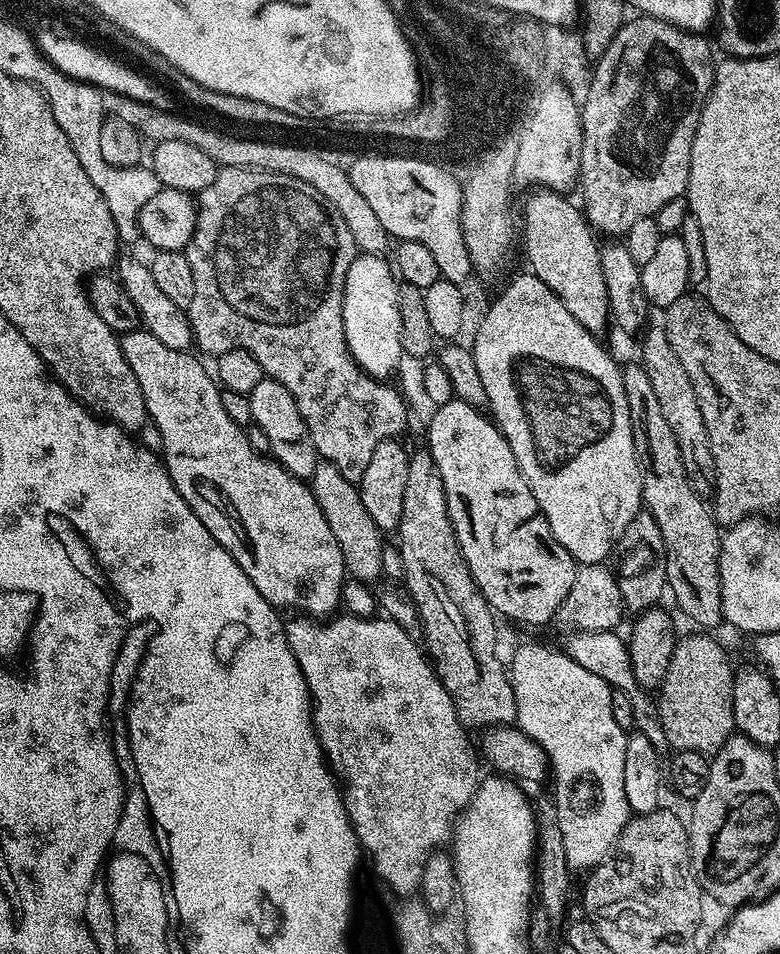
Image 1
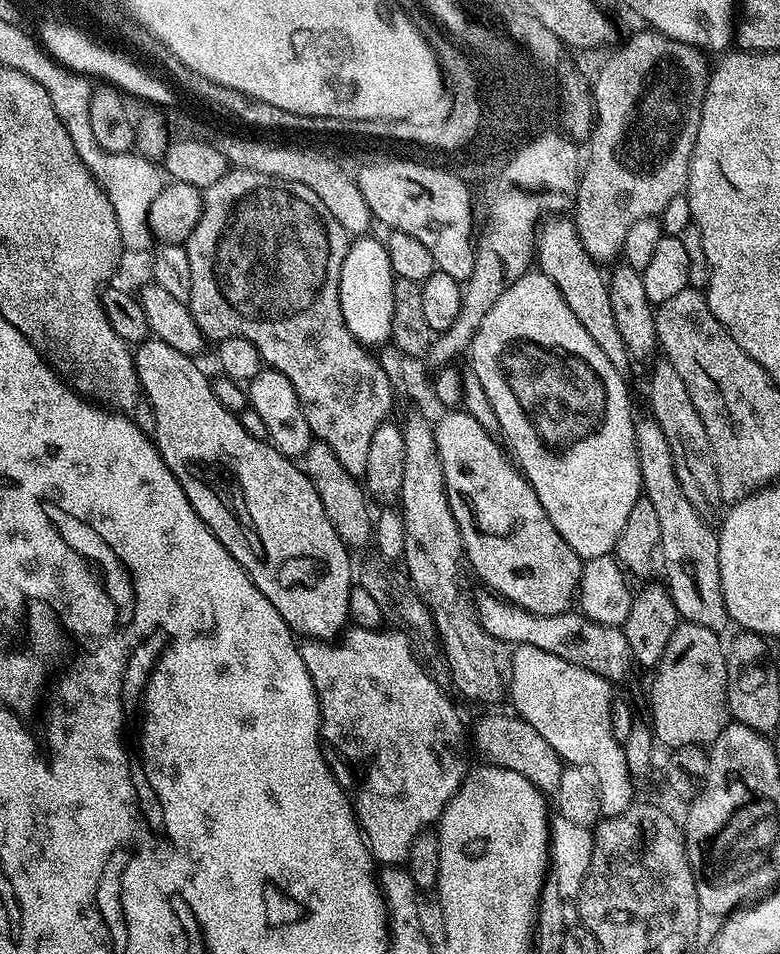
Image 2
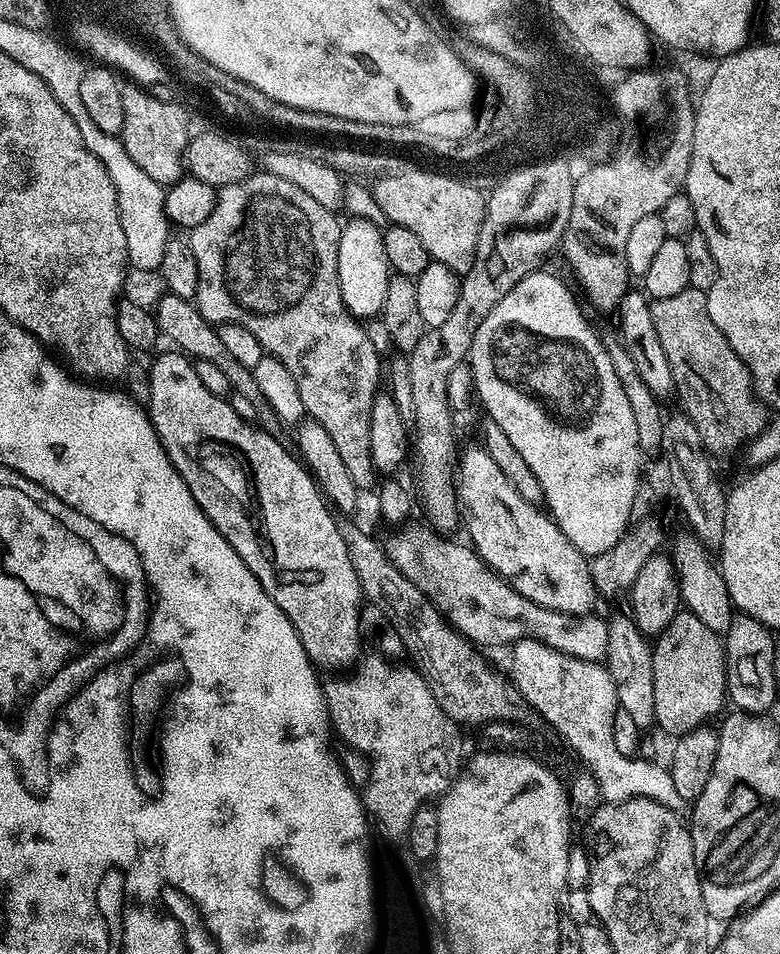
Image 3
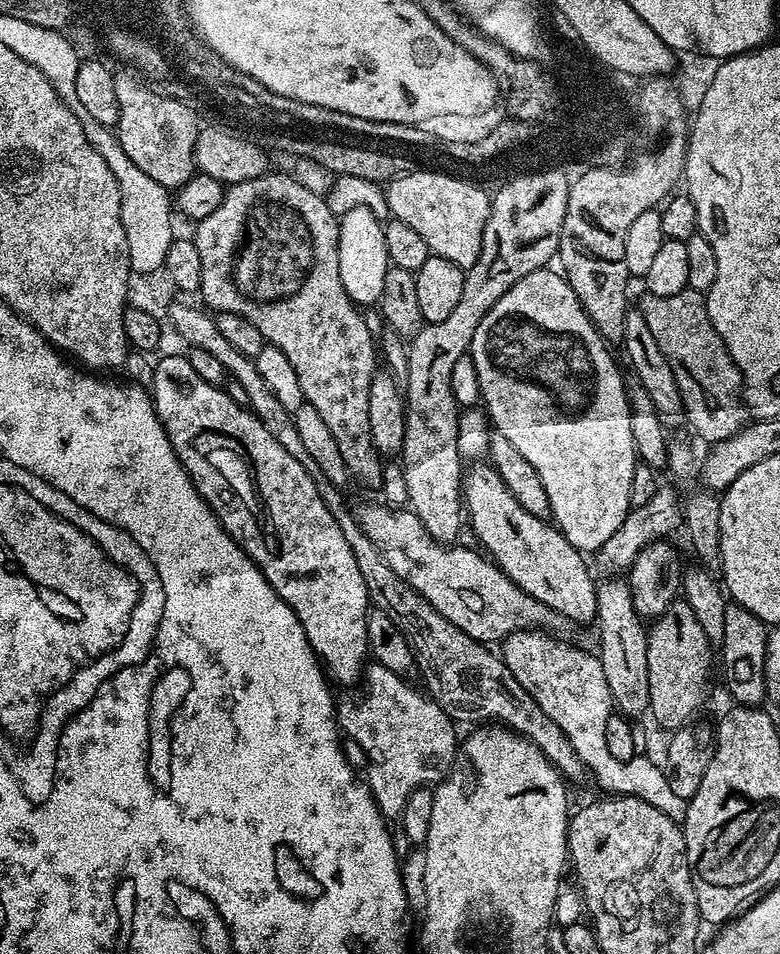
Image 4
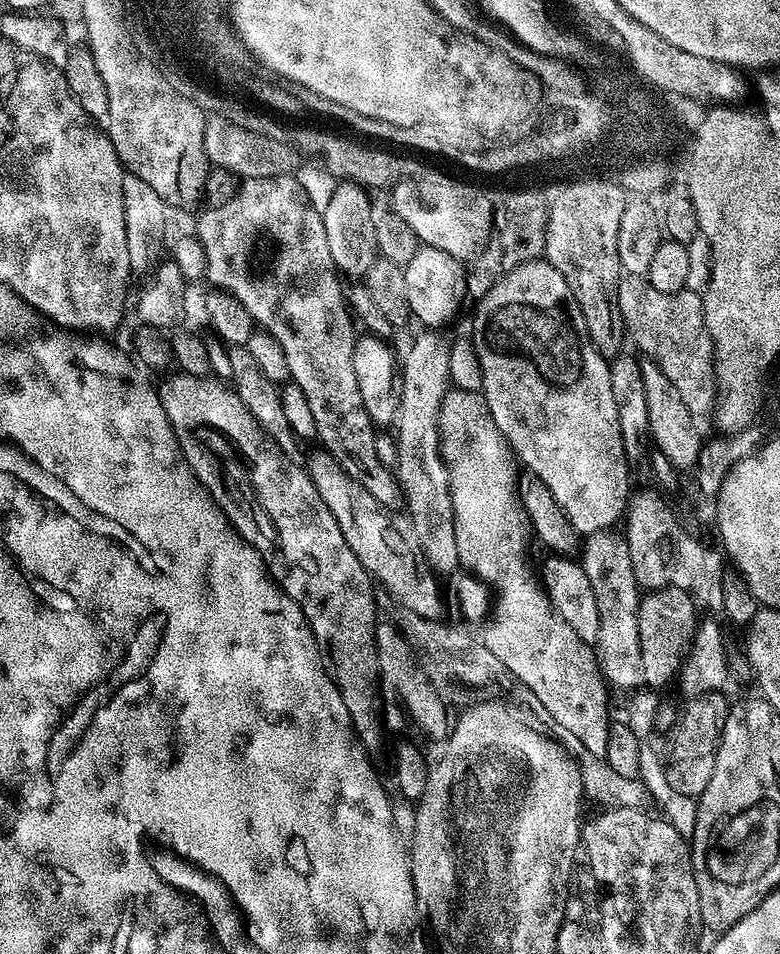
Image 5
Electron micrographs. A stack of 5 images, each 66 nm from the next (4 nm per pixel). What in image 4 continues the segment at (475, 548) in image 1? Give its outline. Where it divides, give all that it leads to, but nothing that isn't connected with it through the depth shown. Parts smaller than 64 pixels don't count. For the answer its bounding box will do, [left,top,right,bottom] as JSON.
[462,462,596,625]

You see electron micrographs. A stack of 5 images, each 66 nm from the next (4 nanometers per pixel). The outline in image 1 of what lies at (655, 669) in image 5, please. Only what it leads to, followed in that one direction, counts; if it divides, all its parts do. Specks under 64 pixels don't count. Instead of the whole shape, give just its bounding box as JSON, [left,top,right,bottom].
[658,634,735,757]

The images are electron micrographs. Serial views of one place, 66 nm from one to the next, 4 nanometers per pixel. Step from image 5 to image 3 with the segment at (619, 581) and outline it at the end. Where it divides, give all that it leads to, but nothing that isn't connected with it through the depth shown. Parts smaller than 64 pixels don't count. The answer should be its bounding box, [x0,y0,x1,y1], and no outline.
[606,615,656,730]

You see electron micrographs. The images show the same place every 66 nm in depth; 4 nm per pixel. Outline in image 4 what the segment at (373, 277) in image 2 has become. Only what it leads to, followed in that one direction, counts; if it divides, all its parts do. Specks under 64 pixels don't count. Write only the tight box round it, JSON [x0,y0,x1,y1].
[338,202,390,305]

